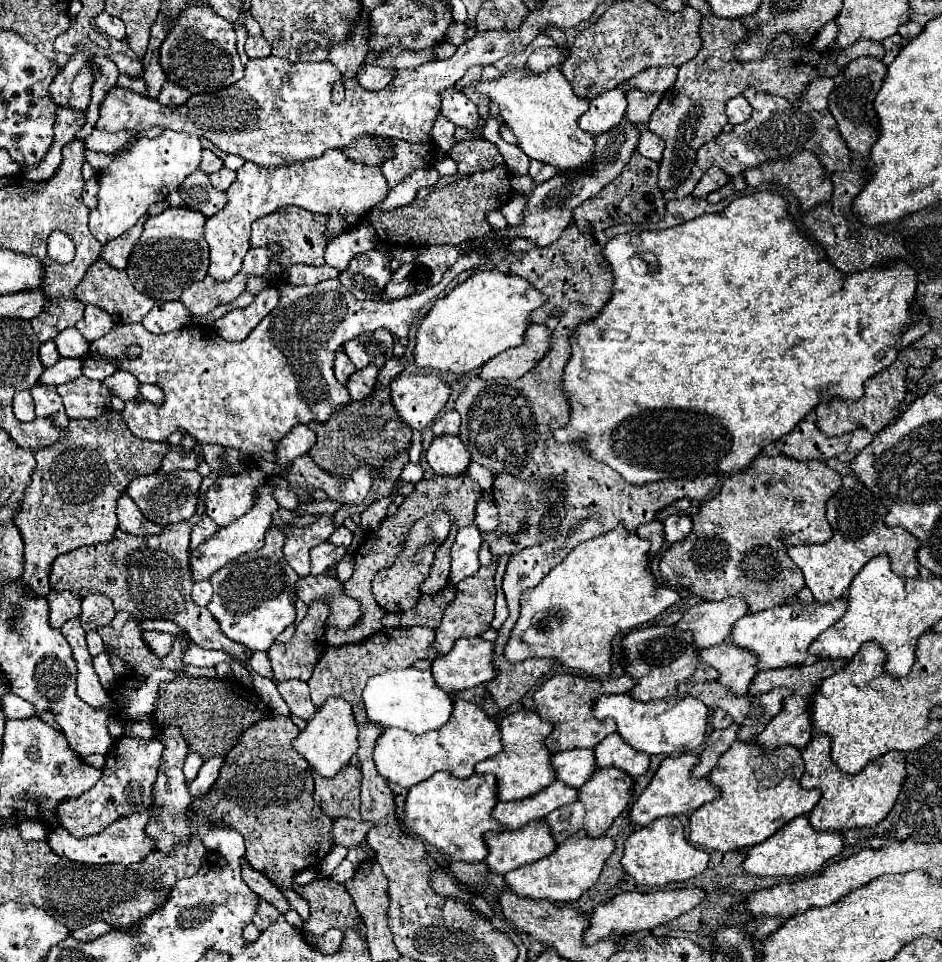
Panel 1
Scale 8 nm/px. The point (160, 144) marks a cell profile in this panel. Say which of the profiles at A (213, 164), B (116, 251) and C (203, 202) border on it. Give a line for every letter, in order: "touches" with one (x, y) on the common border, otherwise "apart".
A: touches (200, 158)
B: touches (125, 231)
C: touches (181, 182)

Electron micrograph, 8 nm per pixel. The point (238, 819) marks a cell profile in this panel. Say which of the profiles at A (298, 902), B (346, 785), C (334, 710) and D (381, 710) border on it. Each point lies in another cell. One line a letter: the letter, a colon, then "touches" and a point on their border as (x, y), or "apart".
A: touches (282, 885)
B: touches (316, 802)
C: touches (299, 753)
D: apart

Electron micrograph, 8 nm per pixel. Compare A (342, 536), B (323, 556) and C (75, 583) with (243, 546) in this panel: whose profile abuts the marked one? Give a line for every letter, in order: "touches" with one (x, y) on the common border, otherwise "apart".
A: apart
B: apart
C: touches (188, 566)

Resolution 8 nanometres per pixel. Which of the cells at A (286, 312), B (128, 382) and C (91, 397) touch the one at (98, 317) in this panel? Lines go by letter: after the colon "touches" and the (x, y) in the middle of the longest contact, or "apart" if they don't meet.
A: touches (103, 335)
B: apart
C: apart

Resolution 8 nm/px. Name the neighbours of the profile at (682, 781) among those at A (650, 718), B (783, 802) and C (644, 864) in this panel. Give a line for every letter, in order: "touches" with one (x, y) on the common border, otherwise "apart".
A: touches (683, 753)
B: touches (710, 800)
C: touches (655, 819)

